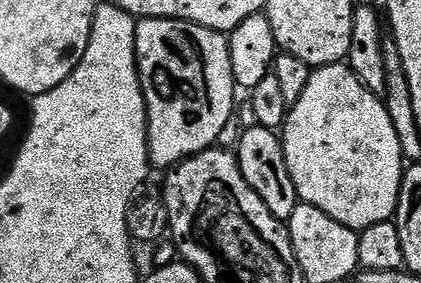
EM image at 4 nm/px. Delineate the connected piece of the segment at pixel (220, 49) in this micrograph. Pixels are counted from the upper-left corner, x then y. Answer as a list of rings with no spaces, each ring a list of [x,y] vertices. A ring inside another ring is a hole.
[[[139,19],[135,25],[135,60],[139,70],[141,89],[147,106],[147,153],[152,168],[163,167],[162,169],[174,169],[185,159],[193,155],[199,155],[202,151],[214,148],[218,141],[218,134],[224,128],[225,123],[236,114],[237,88],[233,77],[233,65],[229,61],[229,39],[226,34],[218,31],[211,31],[196,23],[187,23],[184,19]]]

